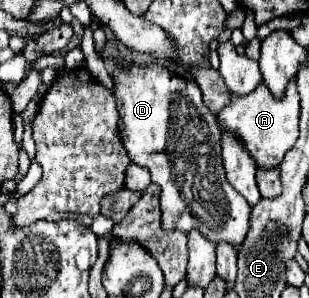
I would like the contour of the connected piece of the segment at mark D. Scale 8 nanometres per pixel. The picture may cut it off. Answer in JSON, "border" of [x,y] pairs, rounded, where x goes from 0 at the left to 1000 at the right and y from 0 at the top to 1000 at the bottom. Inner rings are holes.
{"border":[[[492,208],[472,221],[414,221],[414,228],[369,228],[362,248],[369,275],[369,322],[388,376],[382,443],[395,483],[421,523],[421,537],[447,557],[466,557],[492,584],[492,611],[505,611],[524,638],[518,691],[524,691],[524,758],[531,765],[576,765],[608,779],[615,765],[641,765],[654,792],[686,812],[751,812],[777,832],[809,725],[809,685],[744,631],[731,604],[718,523],[712,523],[712,430],[699,389],[667,362],[654,342],[654,309],[641,282],[570,255],[550,228],[518,208]]]}

